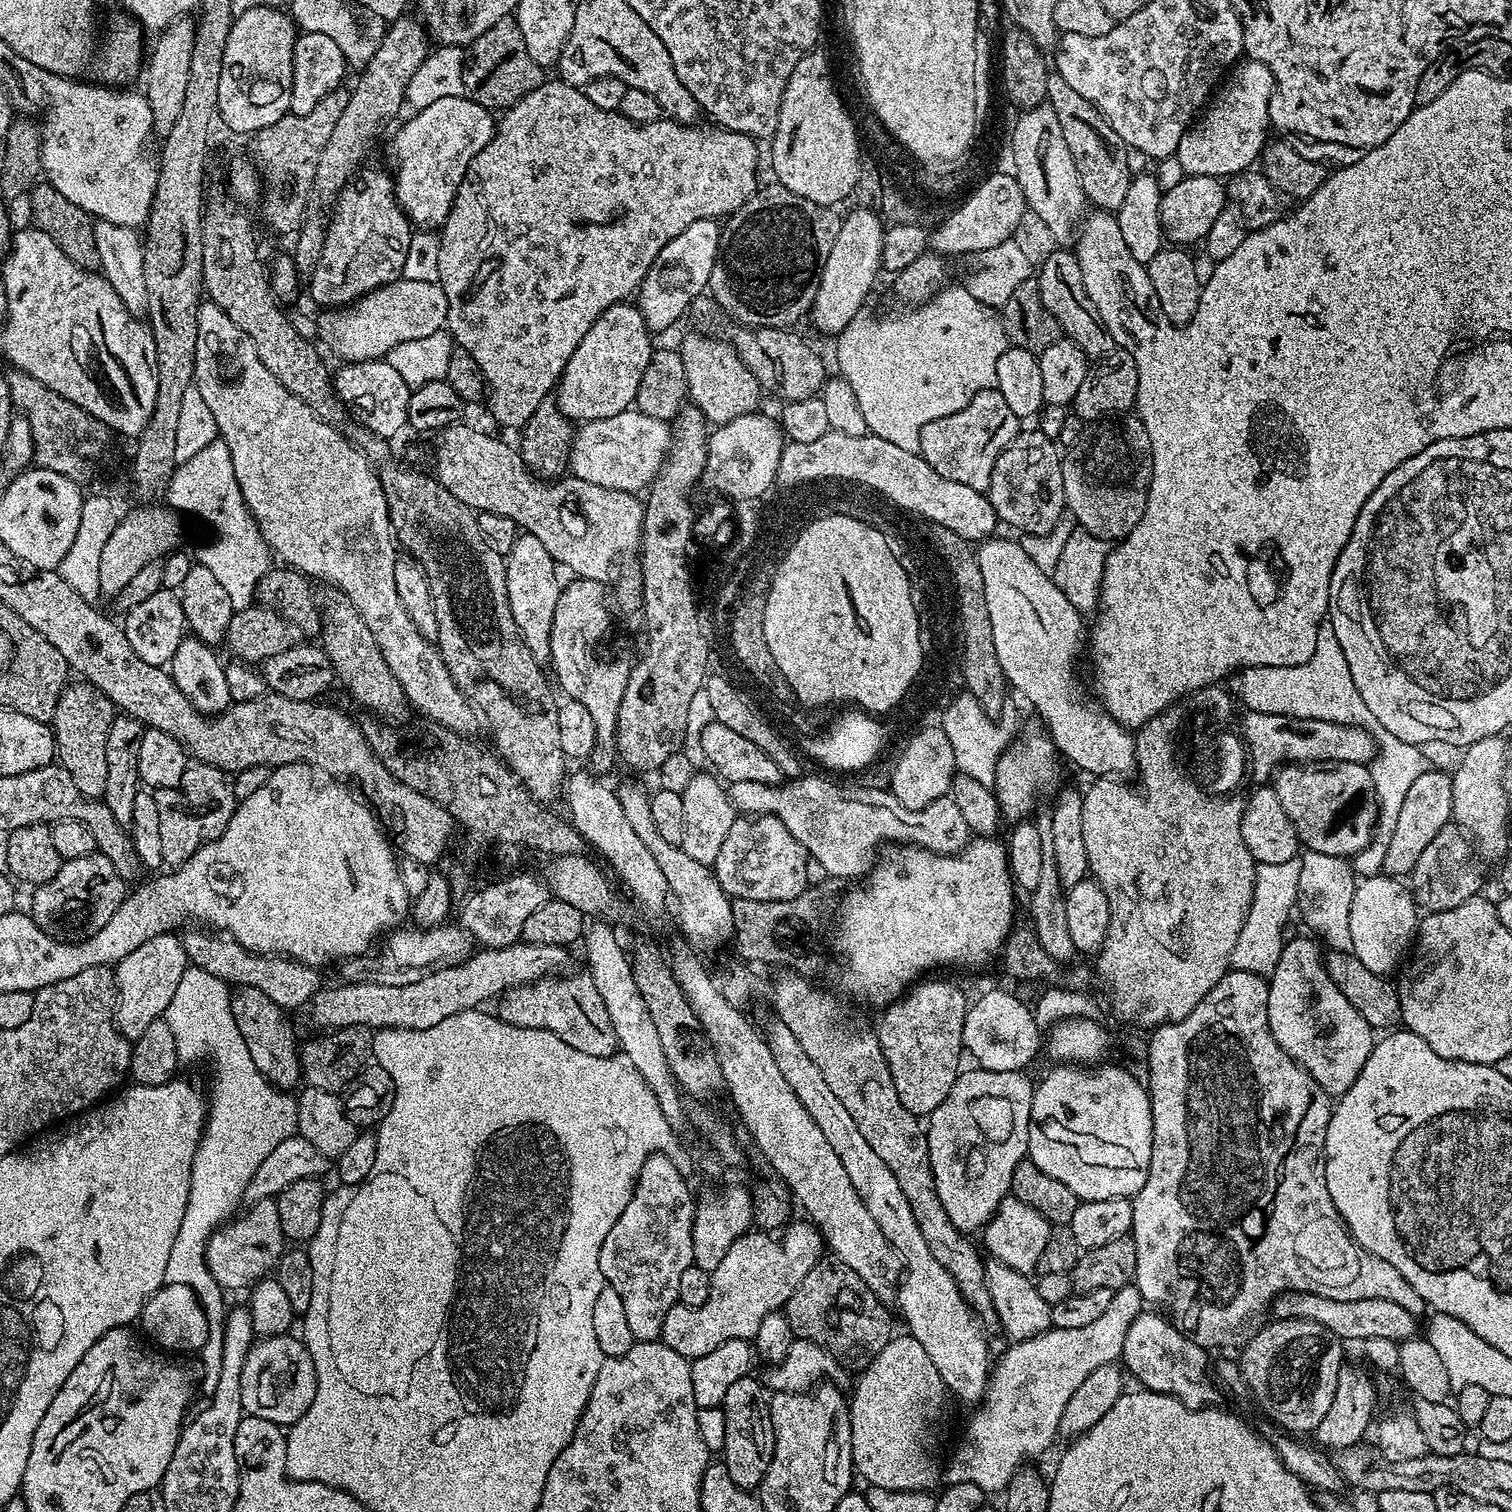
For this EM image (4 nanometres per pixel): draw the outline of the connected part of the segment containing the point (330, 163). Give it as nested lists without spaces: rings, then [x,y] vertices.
[[[405,14],[400,19],[391,21],[389,28],[392,29],[385,34],[384,40],[382,36],[375,55],[359,73],[361,76],[356,89],[351,89],[338,122],[334,122],[334,130],[330,130],[326,138],[322,158],[318,162],[318,174],[314,176],[314,186],[308,199],[308,208],[304,211],[303,226],[294,240],[296,252],[293,251],[292,257],[301,273],[309,273],[315,268],[325,246],[328,218],[336,206],[337,196],[357,175],[361,167],[359,164],[367,158],[376,135],[391,122],[394,116],[399,114],[400,107],[405,107],[405,96],[410,80],[430,55],[429,33],[426,28],[426,33],[424,33],[423,26],[418,21],[411,20],[410,16]]]

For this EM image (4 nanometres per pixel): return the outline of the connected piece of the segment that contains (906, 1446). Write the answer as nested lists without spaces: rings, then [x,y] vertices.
[[[907,1334],[893,1335],[892,1341],[886,1346],[882,1346],[882,1354],[878,1354],[878,1358],[874,1358],[874,1362],[870,1362],[870,1366],[863,1369],[859,1373],[860,1376],[856,1380],[856,1389],[850,1392],[850,1411],[852,1413],[852,1467],[865,1480],[865,1485],[873,1488],[881,1488],[882,1490],[890,1490],[891,1492],[928,1492],[932,1490],[939,1480],[942,1480],[942,1460],[932,1453],[932,1431],[936,1428],[936,1423],[940,1420],[940,1415],[944,1412],[944,1396],[946,1397],[946,1389],[942,1378],[938,1374],[937,1367],[934,1362],[930,1362],[930,1354],[926,1354],[925,1348],[920,1345],[914,1337]]]

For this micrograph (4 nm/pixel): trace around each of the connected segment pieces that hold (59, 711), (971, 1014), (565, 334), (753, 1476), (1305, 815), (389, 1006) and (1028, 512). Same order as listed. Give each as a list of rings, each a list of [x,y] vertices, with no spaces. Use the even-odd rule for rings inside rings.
[[[87,682],[76,683],[80,684],[69,683],[60,693],[50,727],[56,738],[59,763],[70,770],[70,776],[78,782],[84,794],[96,798],[106,786],[106,742],[118,712],[101,688]]]
[[[990,990],[977,1001],[969,1005],[967,1016],[963,1022],[963,1042],[965,1051],[973,1058],[983,1071],[992,1073],[1021,1072],[1035,1060],[1042,1050],[1042,1032],[1034,1018],[1035,1013],[1014,995],[1004,990]]]
[[[559,78],[545,79],[544,83],[530,90],[530,94],[526,94],[501,116],[504,117],[499,117],[492,140],[473,158],[472,165],[458,186],[448,219],[438,234],[437,266],[439,284],[448,303],[447,331],[451,332],[453,341],[480,364],[485,385],[491,391],[492,388],[496,391],[492,397],[487,397],[493,418],[504,428],[520,430],[538,409],[542,398],[549,396],[559,385],[566,362],[574,354],[578,342],[586,338],[586,330],[594,326],[606,309],[627,301],[631,297],[628,295],[631,292],[633,295],[639,289],[666,242],[678,238],[678,234],[682,234],[682,230],[694,222],[731,216],[758,190],[756,167],[760,164],[760,152],[753,137],[741,132],[729,132],[727,128],[719,126],[696,128],[695,123],[682,124],[671,118],[635,124],[633,120],[621,116],[619,111],[607,112],[602,110],[602,106],[594,106],[583,87],[568,84]]]
[[[755,1375],[738,1378],[722,1405],[726,1414],[726,1442],[722,1453],[722,1462],[728,1468],[730,1478],[739,1488],[759,1489],[764,1481],[766,1470],[774,1454],[774,1422],[770,1422],[770,1392]]]
[[[1329,763],[1327,766],[1310,764],[1288,764],[1281,767],[1274,776],[1274,787],[1286,810],[1286,818],[1294,822],[1296,837],[1307,850],[1351,858],[1359,854],[1372,840],[1375,834],[1380,801],[1375,795],[1374,778],[1371,767],[1362,764]]]
[[[517,942],[505,948],[484,948],[468,957],[463,964],[446,966],[426,973],[422,979],[404,986],[386,984],[358,984],[355,982],[337,983],[337,988],[325,987],[311,1001],[312,1016],[321,1024],[321,1029],[335,1030],[346,1026],[363,1024],[365,1028],[379,1030],[382,1028],[429,1028],[438,1026],[446,1018],[459,1012],[471,1012],[479,1009],[487,1000],[495,1001],[505,990],[517,988],[523,984],[532,984],[559,973],[568,964],[567,947],[542,946]]]
[[[1032,426],[1032,429],[1017,432],[1015,438],[1011,440],[998,454],[998,462],[994,462],[994,470],[990,474],[990,486],[986,490],[988,501],[994,506],[997,521],[1001,525],[1009,524],[1012,528],[1017,528],[1024,536],[1045,536],[1056,529],[1065,515],[1066,505],[1064,502],[1064,487],[1062,486],[1062,452],[1057,441],[1051,436],[1042,434],[1039,427]]]

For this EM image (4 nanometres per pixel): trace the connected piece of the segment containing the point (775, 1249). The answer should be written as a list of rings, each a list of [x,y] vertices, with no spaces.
[[[807,1219],[795,1220],[783,1229],[784,1240],[768,1230],[749,1230],[734,1241],[722,1262],[711,1269],[710,1298],[697,1308],[678,1302],[666,1314],[660,1331],[662,1343],[670,1346],[670,1350],[678,1350],[678,1354],[695,1358],[710,1354],[722,1342],[755,1338],[762,1318],[783,1309],[790,1294],[798,1290],[802,1278],[821,1260],[823,1252],[820,1251],[825,1251],[826,1240],[821,1229]]]

